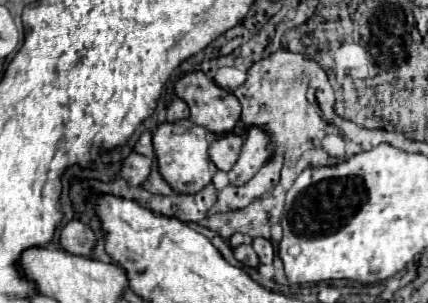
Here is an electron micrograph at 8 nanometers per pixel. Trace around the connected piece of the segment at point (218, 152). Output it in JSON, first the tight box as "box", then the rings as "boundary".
{"box":[209,135,243,171],"boundary":[[[225,135],[223,139],[217,139],[217,141],[211,141],[209,145],[209,159],[215,163],[217,169],[221,171],[229,171],[239,153],[241,153],[241,147],[243,147],[243,139],[239,135]]]}

